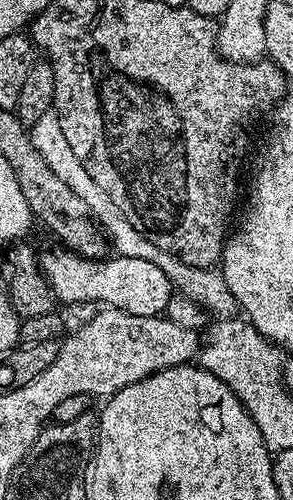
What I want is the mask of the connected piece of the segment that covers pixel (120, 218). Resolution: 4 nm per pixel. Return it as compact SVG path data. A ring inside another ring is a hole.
M56 112L44 113L32 125L31 132L35 149L43 155L43 159L47 159L47 165L55 171L55 175L59 175L59 179L63 179L63 183L67 183L67 187L71 187L71 191L81 200L81 204L103 226L108 240L111 242L111 249L114 254L152 261L170 277L170 283L178 294L182 293L183 296L190 297L195 304L210 309L215 315L214 318L228 319L238 316L239 306L237 300L235 295L231 295L231 291L225 282L225 276L221 274L220 268L191 267L187 263L180 261L175 255L155 247L155 243L151 243L151 239L147 239L142 233L135 231L135 227L131 227L131 223L127 223L127 219L119 211L119 207L115 207L115 203L111 203L111 199L107 199L107 195L97 186L95 179L91 179L91 175L87 175L83 163L79 163L75 151L71 151L71 146L68 145L66 137L63 136L63 127L59 127Z

